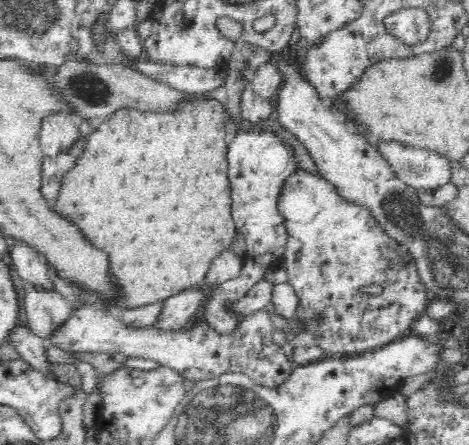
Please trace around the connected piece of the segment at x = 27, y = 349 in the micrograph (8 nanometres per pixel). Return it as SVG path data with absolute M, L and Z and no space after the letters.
M26 325L15 328L11 336L10 345L18 348L18 352L24 356L24 361L39 372L50 375L44 341L36 338Z

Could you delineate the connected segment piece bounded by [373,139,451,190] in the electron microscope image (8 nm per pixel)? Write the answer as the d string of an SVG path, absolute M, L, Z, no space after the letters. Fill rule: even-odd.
M378 139L373 145L391 163L397 177L418 190L432 190L450 178L450 163L436 151Z

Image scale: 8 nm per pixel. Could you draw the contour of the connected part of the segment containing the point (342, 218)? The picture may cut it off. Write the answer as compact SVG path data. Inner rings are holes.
M306 170L298 171L289 178L278 200L289 234L284 256L287 283L297 298L292 318L298 324L296 344L305 348L318 348L324 358L356 356L388 345L401 337L413 333L414 322L429 312L432 296L422 290L398 290L394 286L420 286L417 275L408 278L398 272L404 268L396 258L399 245L390 240L371 219L369 212L339 199L323 178ZM378 288L378 292L370 292Z

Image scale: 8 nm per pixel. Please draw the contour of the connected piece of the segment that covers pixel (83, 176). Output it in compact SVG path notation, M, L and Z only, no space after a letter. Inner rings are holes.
M206 93L184 95L165 109L124 105L106 116L89 137L78 164L65 174L56 202L56 211L70 216L94 244L110 252L116 279L125 292L125 300L115 305L119 312L198 287L198 283L205 280L213 259L232 244L237 233L228 176L226 105Z

